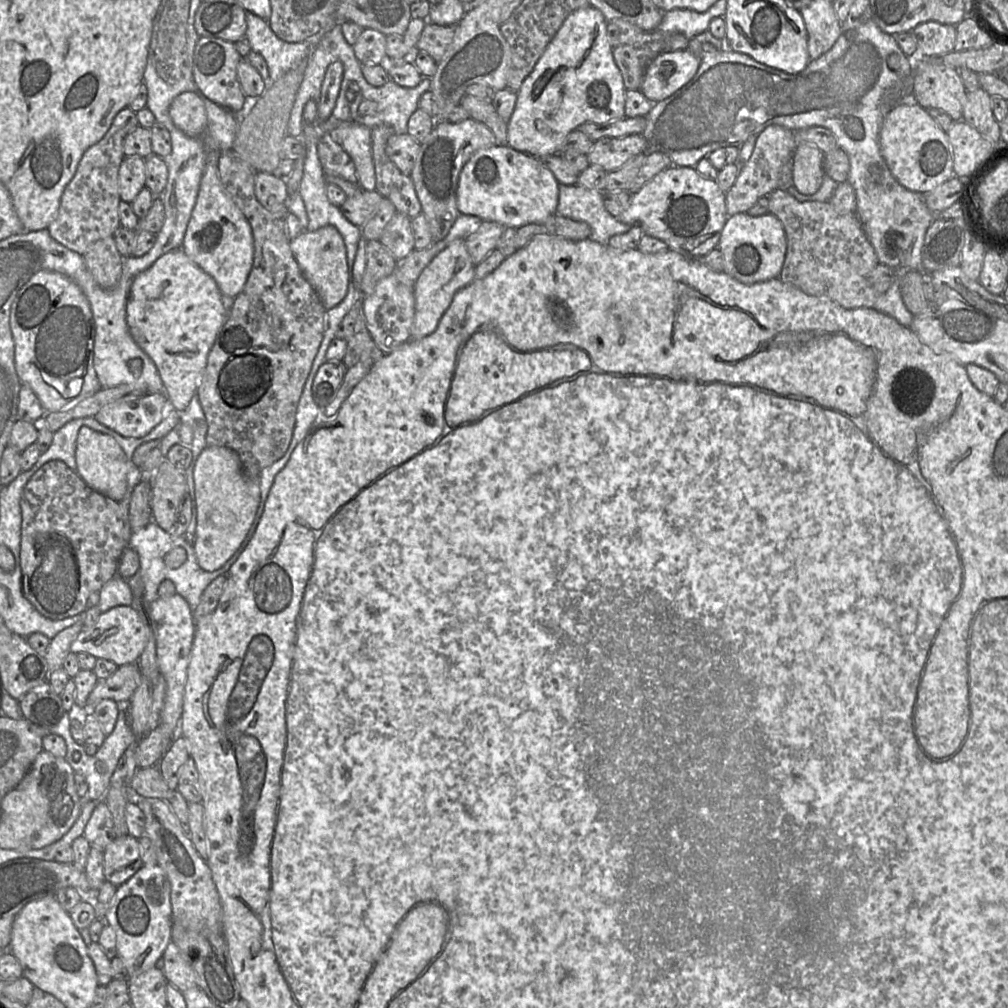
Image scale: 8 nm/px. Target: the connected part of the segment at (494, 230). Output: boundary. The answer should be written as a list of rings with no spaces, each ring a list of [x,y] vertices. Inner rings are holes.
[[[482,221],[478,229],[465,238],[466,248],[475,265],[497,248],[504,228],[496,222]]]

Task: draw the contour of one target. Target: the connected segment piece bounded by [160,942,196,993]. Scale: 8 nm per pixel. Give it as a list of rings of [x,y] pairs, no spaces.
[[[170,942],[161,958],[160,969],[168,984],[173,985],[180,992],[196,986],[195,973],[182,957],[179,948]]]

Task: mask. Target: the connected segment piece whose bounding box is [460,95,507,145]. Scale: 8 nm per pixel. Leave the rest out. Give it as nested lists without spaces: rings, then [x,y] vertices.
[[[466,95],[460,107],[467,111],[469,118],[488,127],[499,145],[507,144],[507,123],[498,115],[491,102]]]

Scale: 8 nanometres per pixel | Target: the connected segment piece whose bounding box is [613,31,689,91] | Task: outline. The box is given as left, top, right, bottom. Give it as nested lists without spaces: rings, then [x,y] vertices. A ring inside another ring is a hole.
[[[659,31],[644,33],[642,38],[630,45],[613,48],[613,58],[621,72],[626,90],[640,89],[644,75],[652,61],[661,54],[687,50],[689,39],[681,33],[665,33]]]

